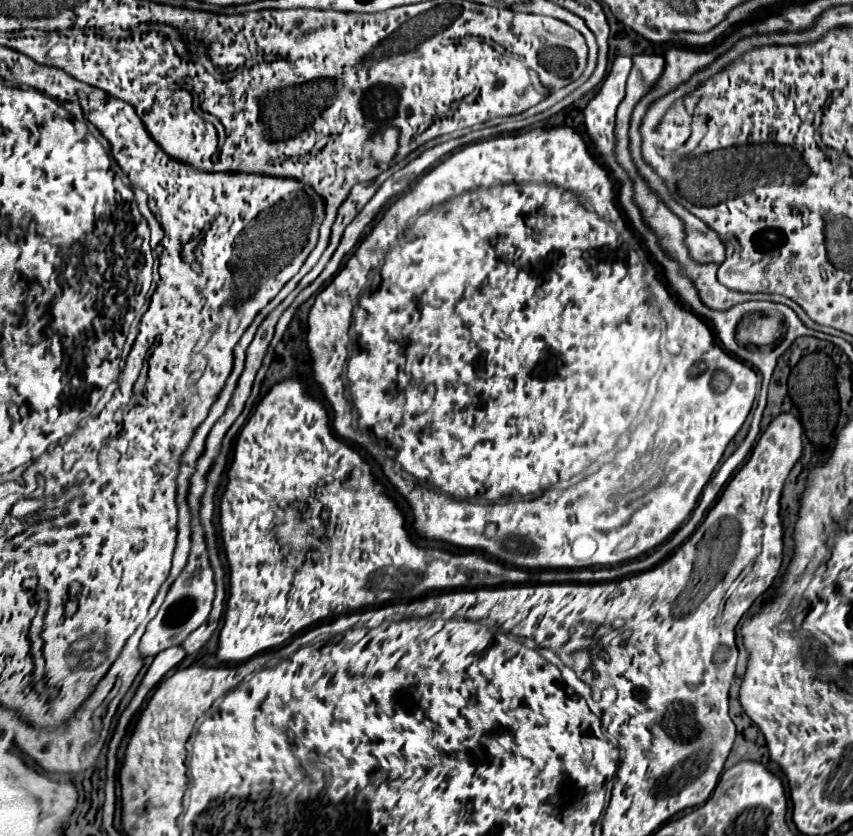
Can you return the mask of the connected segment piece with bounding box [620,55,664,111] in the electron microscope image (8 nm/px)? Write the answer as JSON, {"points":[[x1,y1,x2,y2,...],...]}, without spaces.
{"points":[[634,55,632,57,632,73,628,75,626,97,620,103,620,111,630,111,638,103,642,95,646,95,664,69,664,59,660,55]]}

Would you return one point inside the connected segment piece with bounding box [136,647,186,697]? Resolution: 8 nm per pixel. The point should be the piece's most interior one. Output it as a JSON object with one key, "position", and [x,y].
{"position":[168,659]}

